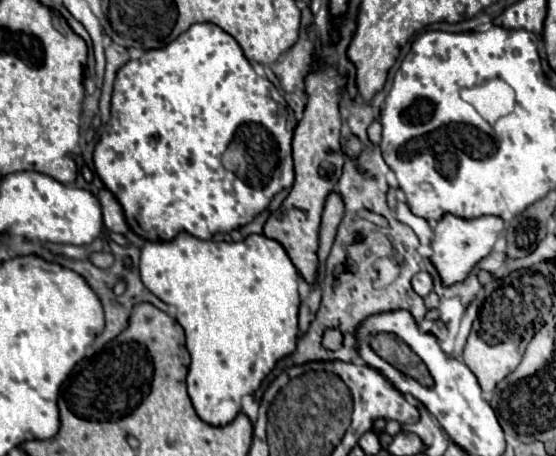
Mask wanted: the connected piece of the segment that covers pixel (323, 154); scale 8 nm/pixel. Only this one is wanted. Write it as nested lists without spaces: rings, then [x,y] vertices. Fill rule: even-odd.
[[[322,65],[322,71],[312,71],[306,77],[308,85],[308,105],[304,109],[304,119],[294,129],[292,141],[292,155],[294,155],[294,171],[296,179],[294,185],[278,211],[270,215],[264,225],[264,235],[268,239],[276,239],[296,265],[298,273],[304,277],[306,283],[314,285],[318,277],[318,231],[320,231],[320,217],[324,211],[324,201],[328,193],[336,187],[338,177],[344,165],[344,151],[342,151],[342,137],[340,137],[340,95],[338,89],[344,85],[344,79],[338,73]]]

